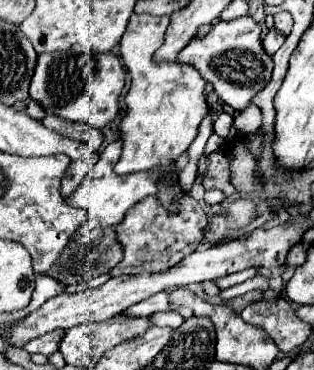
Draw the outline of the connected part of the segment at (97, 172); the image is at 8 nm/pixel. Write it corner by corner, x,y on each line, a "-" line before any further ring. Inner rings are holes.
113,141
111,145
105,147
105,151
101,153
97,165
91,169
91,173
85,177
85,181
81,183
79,189
75,189
75,193
71,193
69,197
65,197
65,203
71,207
83,207
87,213
87,217
95,223
99,223
99,227
111,227
117,225
119,221
123,221
127,209
131,209
135,203
139,203
141,199
155,195
157,193
157,173
133,173
133,175
115,175
113,167
121,157
121,141

